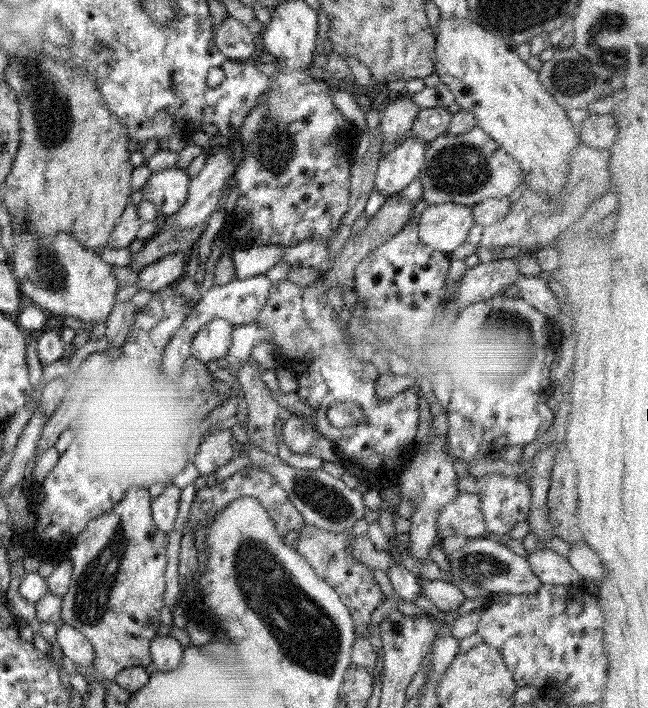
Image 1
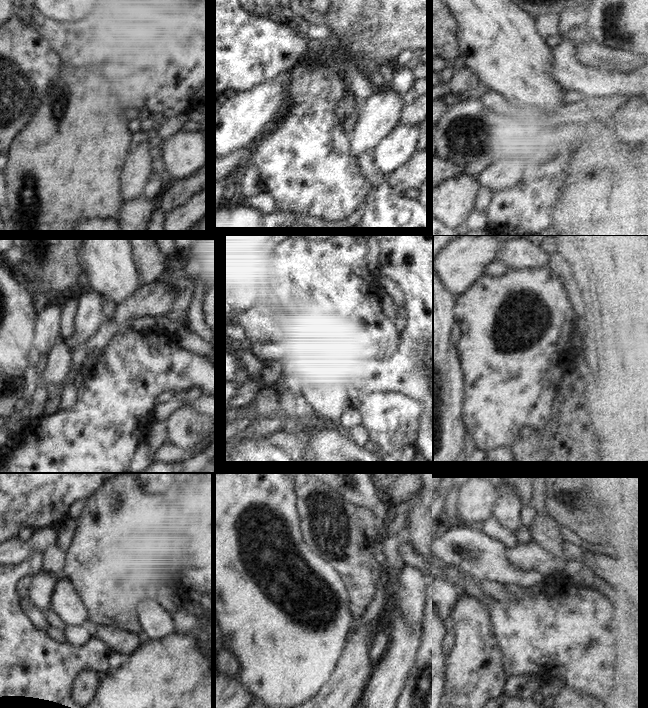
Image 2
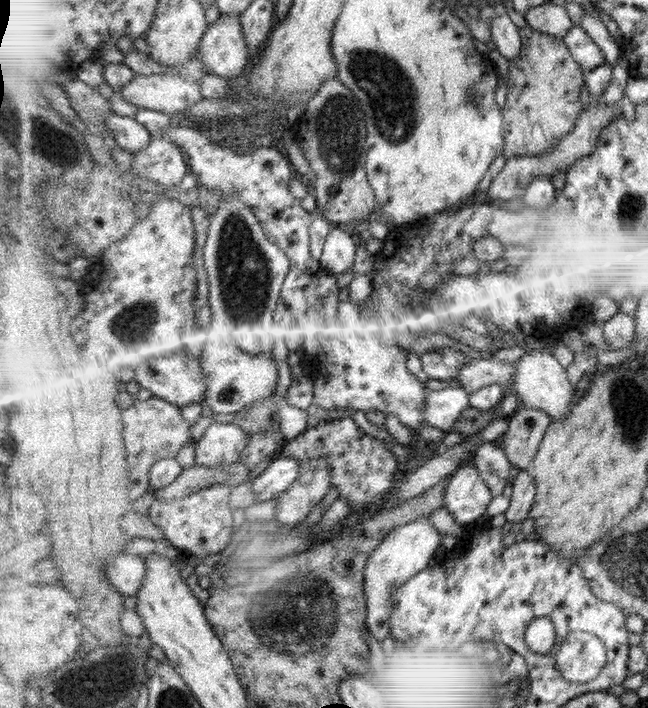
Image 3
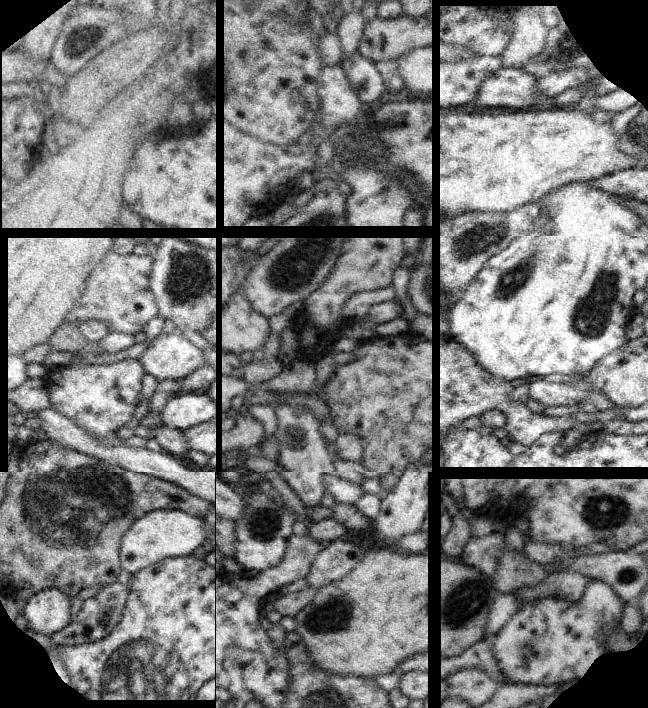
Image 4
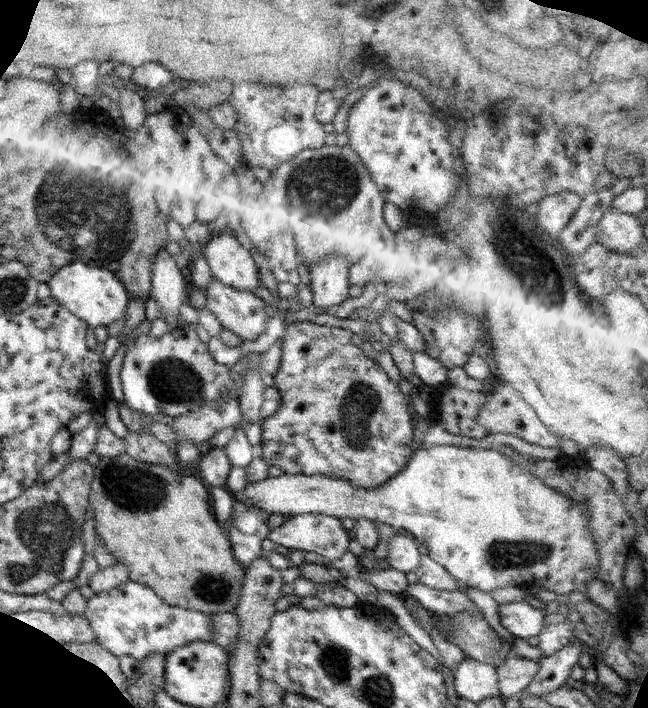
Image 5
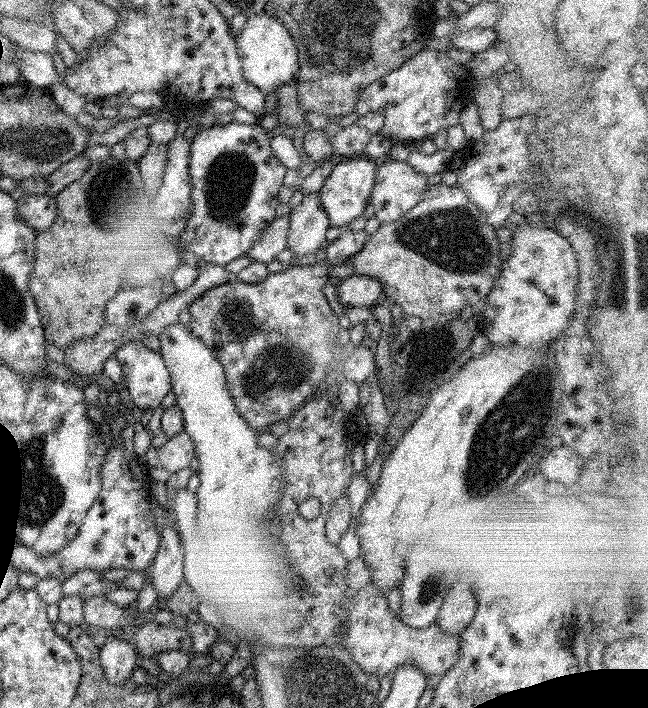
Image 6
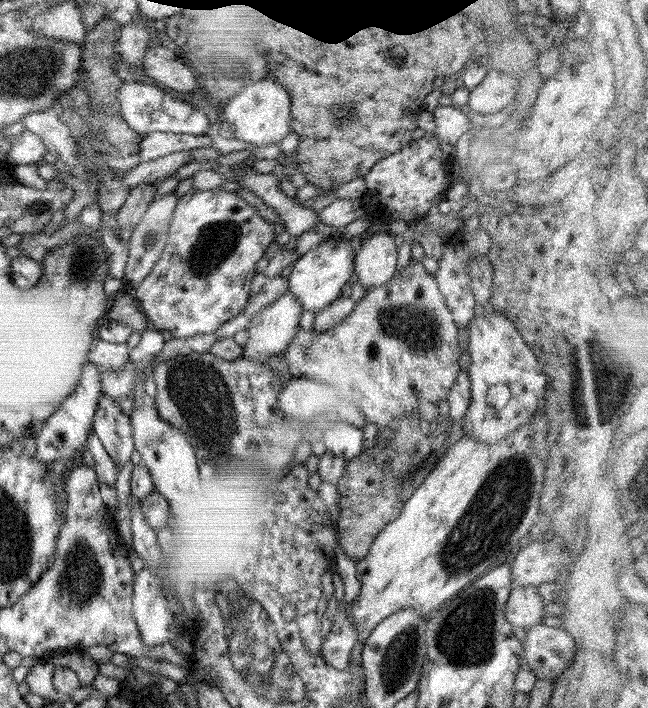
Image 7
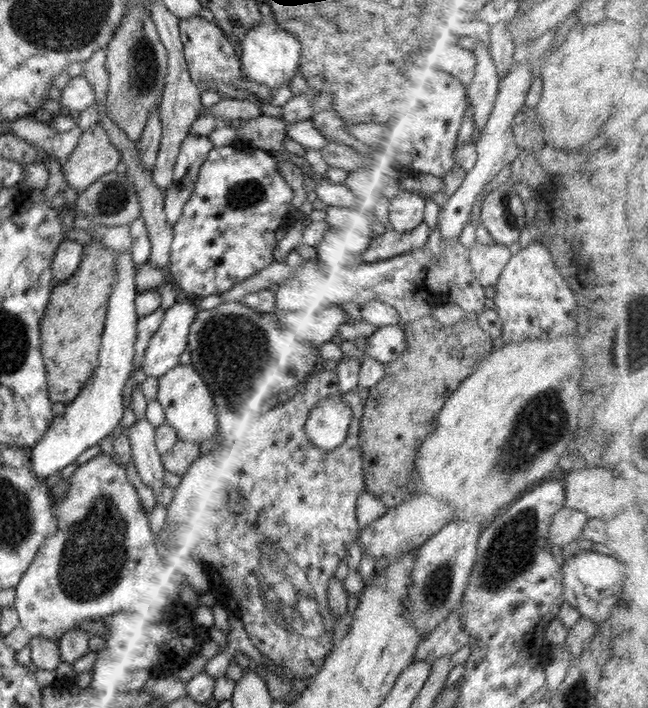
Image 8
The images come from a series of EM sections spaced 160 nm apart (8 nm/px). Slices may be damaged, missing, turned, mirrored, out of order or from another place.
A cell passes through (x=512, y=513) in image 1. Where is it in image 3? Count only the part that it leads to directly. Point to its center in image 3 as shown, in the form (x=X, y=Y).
(x=129, y=135)

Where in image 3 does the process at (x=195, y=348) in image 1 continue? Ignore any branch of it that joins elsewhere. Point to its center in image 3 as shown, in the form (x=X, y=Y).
(x=439, y=364)

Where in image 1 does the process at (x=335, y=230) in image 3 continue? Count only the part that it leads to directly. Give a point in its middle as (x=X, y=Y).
(x=300, y=437)

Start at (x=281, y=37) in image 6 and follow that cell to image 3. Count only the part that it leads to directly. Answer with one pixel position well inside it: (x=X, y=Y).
(x=408, y=548)

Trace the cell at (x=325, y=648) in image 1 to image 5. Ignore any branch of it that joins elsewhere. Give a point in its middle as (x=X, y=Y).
(x=491, y=523)

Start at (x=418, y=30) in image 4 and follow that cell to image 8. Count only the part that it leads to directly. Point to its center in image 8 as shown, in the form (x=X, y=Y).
(x=567, y=526)

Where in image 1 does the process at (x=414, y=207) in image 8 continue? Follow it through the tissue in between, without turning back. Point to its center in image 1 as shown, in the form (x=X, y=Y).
(x=446, y=227)

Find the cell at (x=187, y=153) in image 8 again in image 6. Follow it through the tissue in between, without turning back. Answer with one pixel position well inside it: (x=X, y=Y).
(x=172, y=204)

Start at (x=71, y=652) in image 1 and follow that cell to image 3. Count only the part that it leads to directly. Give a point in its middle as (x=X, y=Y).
(x=587, y=55)

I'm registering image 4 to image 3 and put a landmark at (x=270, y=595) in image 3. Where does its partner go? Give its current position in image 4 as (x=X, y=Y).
(x=74, y=472)

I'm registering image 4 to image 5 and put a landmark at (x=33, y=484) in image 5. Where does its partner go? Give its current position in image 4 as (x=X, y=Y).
(x=283, y=689)

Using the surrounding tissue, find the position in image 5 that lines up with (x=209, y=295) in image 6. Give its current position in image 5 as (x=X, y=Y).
(x=269, y=443)

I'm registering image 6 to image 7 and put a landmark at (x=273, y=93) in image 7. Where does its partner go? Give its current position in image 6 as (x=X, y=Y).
(x=279, y=11)

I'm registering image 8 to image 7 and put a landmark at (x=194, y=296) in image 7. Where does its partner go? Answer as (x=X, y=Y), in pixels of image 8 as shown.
(x=223, y=251)

